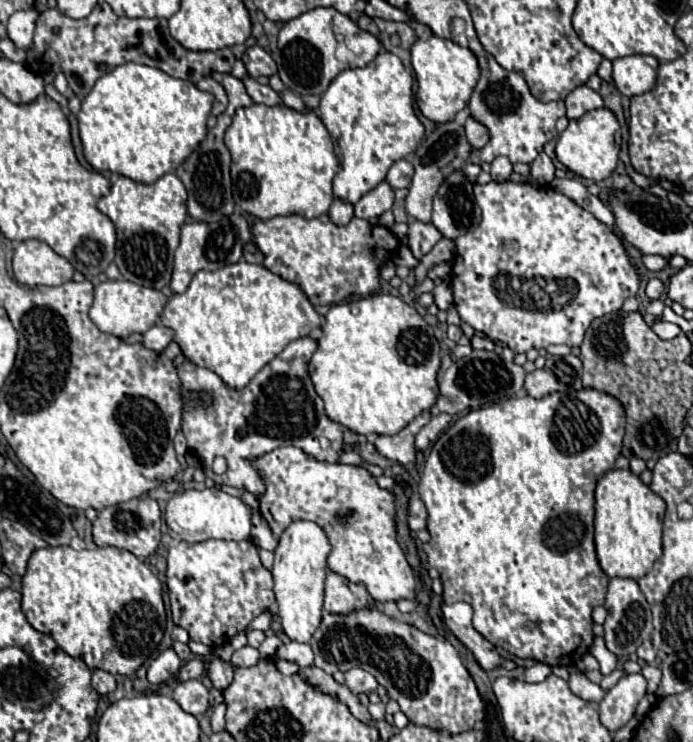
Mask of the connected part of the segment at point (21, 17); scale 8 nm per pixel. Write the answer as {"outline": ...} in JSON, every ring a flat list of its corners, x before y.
{"outline":[[30,8,26,12,16,12,10,20,8,20,8,38,22,50,28,50,28,46,32,44,32,34,34,34,34,26,36,26,36,18,38,18,38,10]]}

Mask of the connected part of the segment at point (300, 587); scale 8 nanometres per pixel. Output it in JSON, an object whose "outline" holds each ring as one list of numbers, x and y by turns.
{"outline":[[292,522,284,530,278,548,274,550,274,594,278,604,278,616,282,630,290,640,310,642,312,634,322,622,322,600,324,600,324,578,326,578,326,556,330,554,330,544,320,526,314,522]]}

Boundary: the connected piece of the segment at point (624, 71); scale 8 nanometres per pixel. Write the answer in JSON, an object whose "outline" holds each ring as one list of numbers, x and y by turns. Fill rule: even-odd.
{"outline":[[626,56,612,62,612,78,622,96,632,98,636,94,650,92,658,80,660,62,654,56]]}

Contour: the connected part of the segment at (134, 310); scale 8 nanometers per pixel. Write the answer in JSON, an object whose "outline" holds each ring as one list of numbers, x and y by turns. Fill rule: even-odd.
{"outline":[[106,280,96,286,94,304,88,316,102,332,118,336,118,338,126,338,132,332,144,334,148,328,152,328,158,322,158,316,164,304,166,304,166,296,160,290,136,286,124,280]]}

